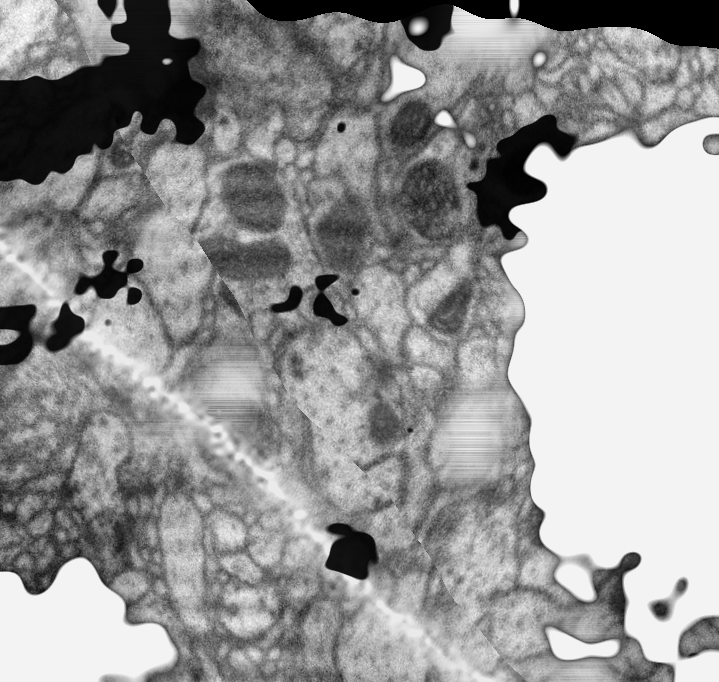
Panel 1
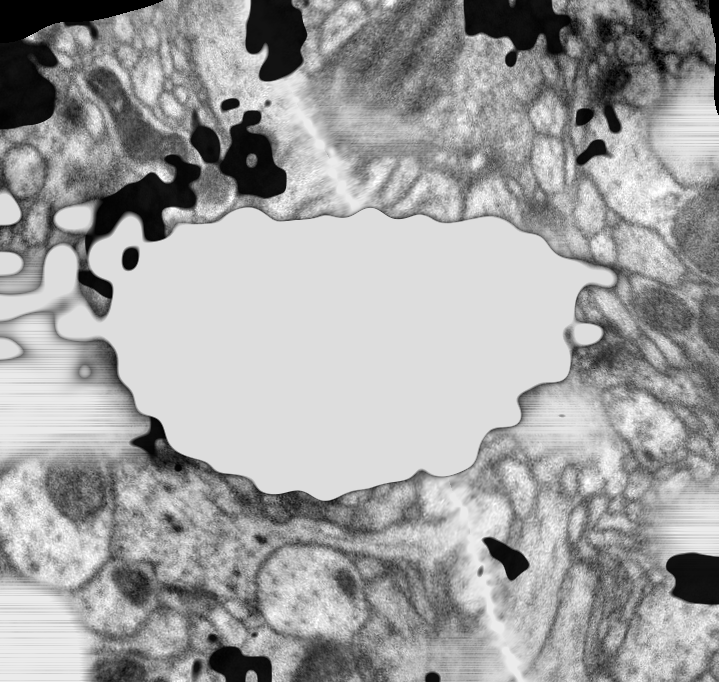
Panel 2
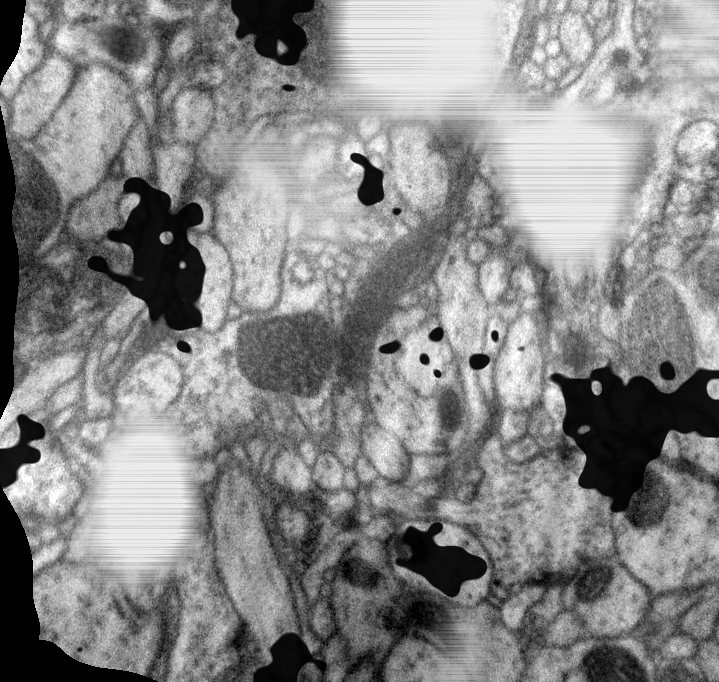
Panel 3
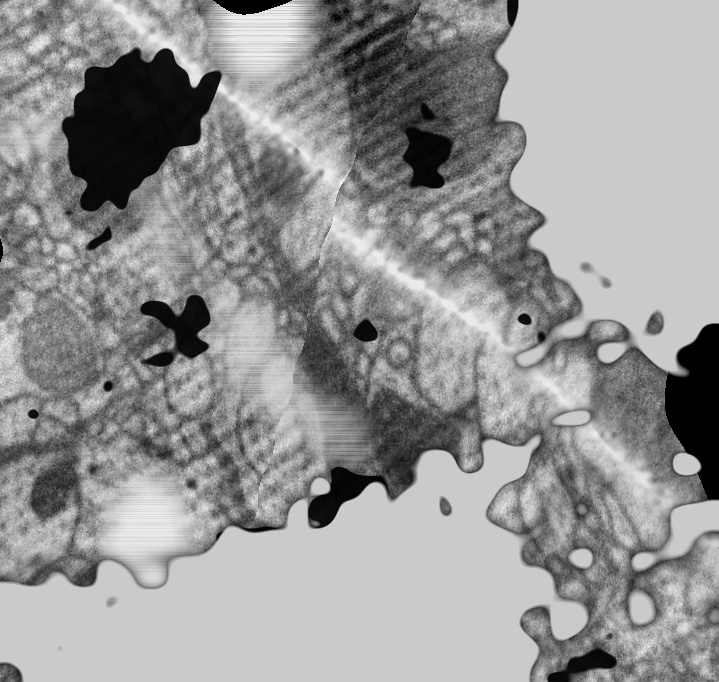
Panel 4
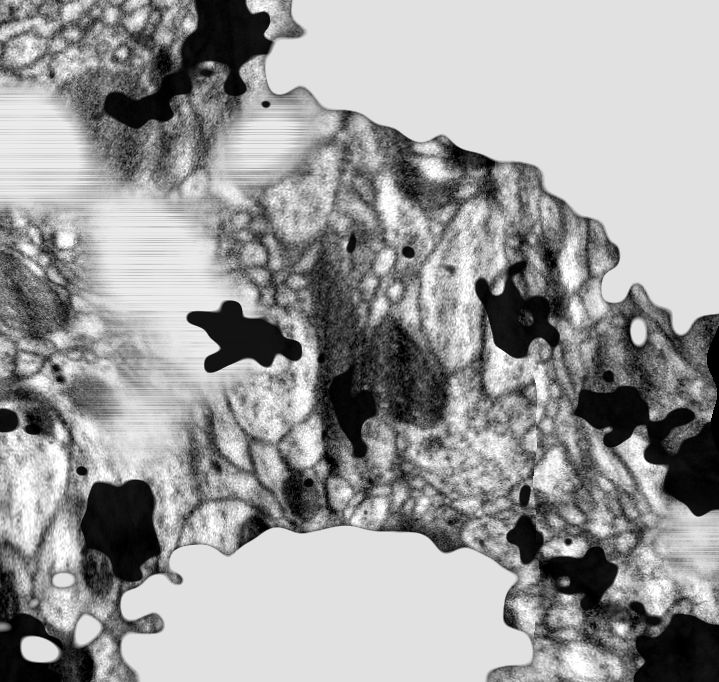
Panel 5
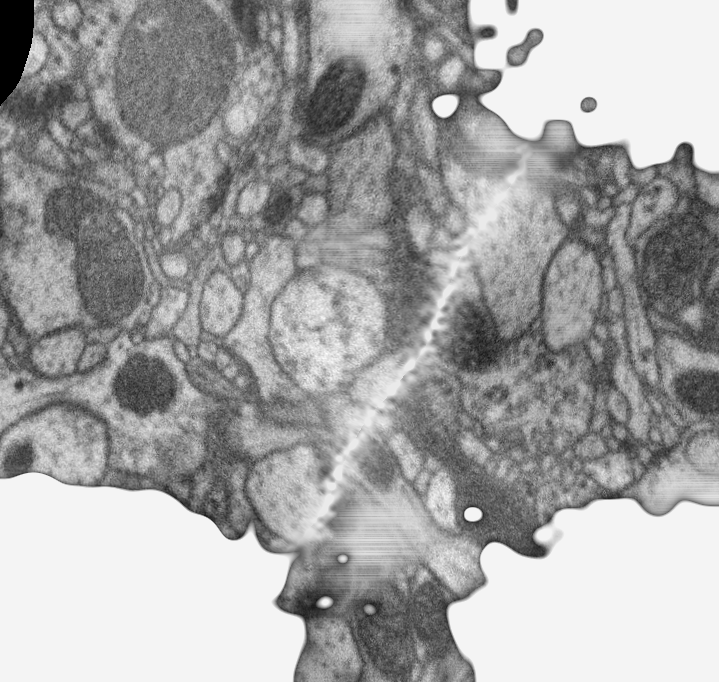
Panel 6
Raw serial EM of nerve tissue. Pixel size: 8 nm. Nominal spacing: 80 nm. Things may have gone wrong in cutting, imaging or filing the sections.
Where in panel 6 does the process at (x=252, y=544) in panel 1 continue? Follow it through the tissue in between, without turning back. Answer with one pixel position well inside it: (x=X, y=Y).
(x=410, y=457)

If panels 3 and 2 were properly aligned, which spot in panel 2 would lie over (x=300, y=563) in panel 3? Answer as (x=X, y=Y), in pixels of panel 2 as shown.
(x=466, y=626)

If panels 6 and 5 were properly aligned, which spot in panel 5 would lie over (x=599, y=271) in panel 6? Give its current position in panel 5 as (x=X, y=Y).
(x=544, y=374)

